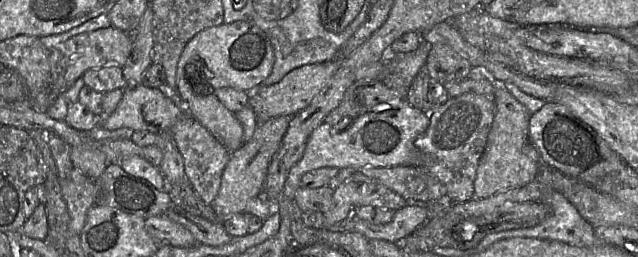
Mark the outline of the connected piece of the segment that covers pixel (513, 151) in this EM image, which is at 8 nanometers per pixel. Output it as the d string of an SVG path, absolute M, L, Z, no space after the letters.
M465 76L459 80L447 81L442 85L450 98L468 93L491 98L494 96L495 116L477 168L473 199L488 199L497 194L523 187L534 180L541 167L539 153L529 139L531 114L509 93L504 83L495 77L488 80L487 78L476 79Z

